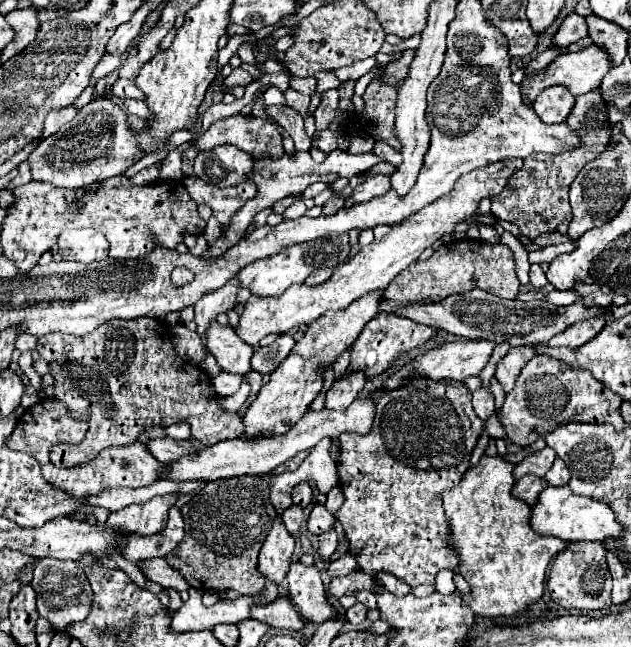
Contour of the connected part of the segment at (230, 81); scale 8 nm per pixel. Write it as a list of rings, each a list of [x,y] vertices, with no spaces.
[[[238,67],[233,69],[229,77],[225,77],[223,85],[225,85],[225,87],[237,87],[237,85],[243,85],[243,87],[245,87],[245,85],[249,85],[252,80],[252,77],[250,78],[250,74],[247,73],[247,71]]]

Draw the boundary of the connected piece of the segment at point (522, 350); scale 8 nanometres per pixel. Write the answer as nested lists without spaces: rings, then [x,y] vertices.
[[[513,347],[509,349],[509,353],[497,363],[497,371],[495,371],[495,379],[501,383],[503,391],[509,393],[515,387],[515,381],[521,373],[521,369],[525,367],[525,363],[529,359],[533,359],[537,353],[533,353],[533,347]]]

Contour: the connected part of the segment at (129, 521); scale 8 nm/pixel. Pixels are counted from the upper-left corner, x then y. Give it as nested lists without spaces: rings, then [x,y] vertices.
[[[181,493],[159,495],[145,503],[129,505],[117,513],[109,513],[107,527],[117,527],[127,533],[139,533],[139,535],[155,535],[165,527],[167,513],[171,505],[175,505],[179,495]]]

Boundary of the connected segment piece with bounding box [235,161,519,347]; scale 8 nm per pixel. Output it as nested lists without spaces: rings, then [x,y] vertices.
[[[497,161],[485,169],[475,169],[471,173],[461,175],[449,195],[439,197],[437,201],[429,203],[427,207],[413,213],[411,217],[407,217],[401,223],[377,225],[373,229],[375,241],[369,247],[361,249],[351,261],[339,265],[333,271],[331,279],[327,279],[321,285],[301,283],[301,285],[291,285],[281,297],[255,297],[255,295],[249,297],[249,301],[241,313],[239,327],[235,329],[237,335],[241,335],[241,339],[245,343],[249,343],[251,347],[257,347],[265,335],[295,333],[295,331],[303,329],[309,321],[321,317],[325,311],[345,309],[357,297],[371,293],[373,289],[385,289],[393,281],[393,277],[397,277],[405,267],[409,267],[413,261],[417,261],[419,255],[429,245],[433,245],[443,235],[451,233],[455,229],[457,221],[461,221],[461,217],[469,217],[469,213],[475,213],[475,209],[483,197],[499,195],[515,171],[519,171],[519,169],[513,169],[513,163],[505,165],[503,161]]]

